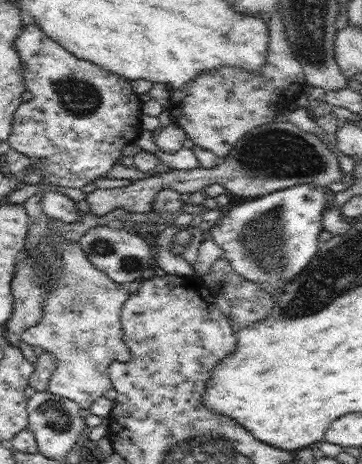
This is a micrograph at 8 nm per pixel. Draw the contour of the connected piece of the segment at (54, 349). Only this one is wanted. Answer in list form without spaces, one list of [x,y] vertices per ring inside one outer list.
[[[44,215],[33,222],[30,221],[24,252],[20,257],[25,258],[32,255],[38,244],[47,239],[56,246],[56,251],[60,252],[62,265],[52,272],[52,278],[50,278],[52,289],[43,303],[43,319],[36,326],[28,328],[21,335],[20,340],[32,347],[40,346],[45,352],[56,358],[56,369],[48,384],[49,392],[75,401],[80,408],[90,408],[97,398],[103,397],[112,389],[108,371],[111,362],[119,360],[119,356],[123,356],[123,354],[129,356],[129,345],[123,340],[121,311],[130,293],[125,290],[123,284],[111,280],[104,272],[95,268],[78,242],[63,241],[62,236],[50,228],[49,217]]]

